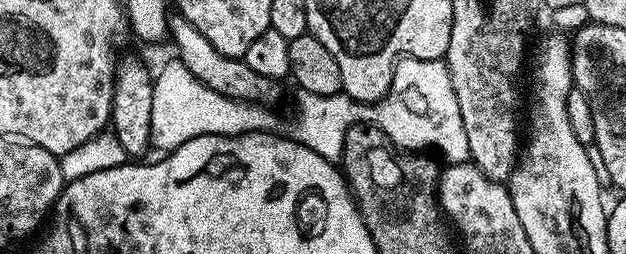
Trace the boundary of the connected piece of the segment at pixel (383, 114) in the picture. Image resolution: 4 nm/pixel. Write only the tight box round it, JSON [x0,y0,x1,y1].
[292,59,470,164]

